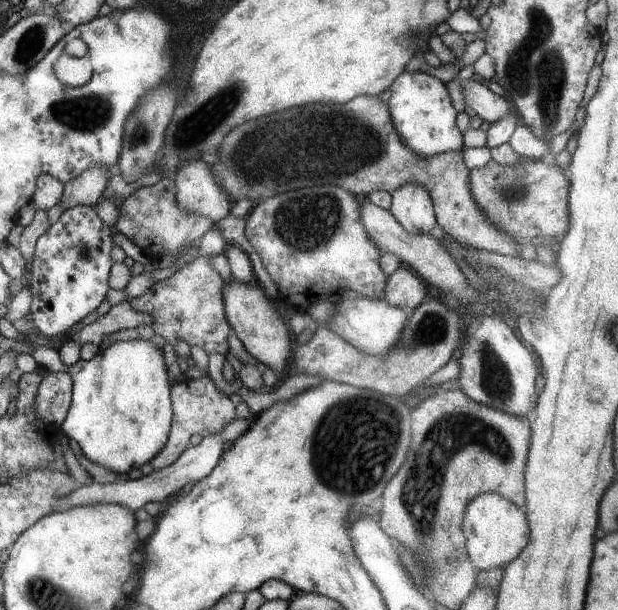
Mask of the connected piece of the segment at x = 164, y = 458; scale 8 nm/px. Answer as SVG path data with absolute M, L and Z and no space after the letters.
M209 375L200 379L188 379L180 381L171 388L171 402L173 405L173 418L171 430L166 445L150 461L154 470L161 470L174 463L182 452L188 448L189 439L194 434L202 437L217 434L235 419L236 407L227 395L218 391L215 383Z

